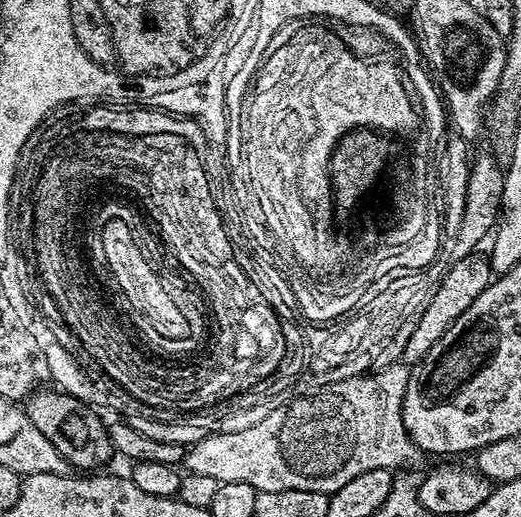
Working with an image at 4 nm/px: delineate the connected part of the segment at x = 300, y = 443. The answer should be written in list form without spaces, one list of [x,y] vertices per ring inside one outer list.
[[[386,363],[373,371],[360,373],[357,377],[331,381],[325,386],[327,389],[323,393],[314,393],[311,397],[294,397],[287,405],[276,406],[271,413],[263,412],[259,422],[253,423],[250,427],[245,427],[242,431],[232,431],[231,433],[219,431],[200,439],[185,450],[185,468],[196,475],[209,475],[220,483],[248,483],[248,487],[257,489],[259,493],[264,491],[316,491],[327,495],[340,491],[340,487],[344,487],[344,483],[356,479],[356,475],[364,475],[364,471],[374,471],[376,469],[405,470],[402,469],[405,465],[414,465],[418,460],[423,460],[424,457],[418,444],[406,434],[404,419],[402,418],[402,400],[404,399],[404,391],[408,387],[410,371],[411,366],[405,363]]]

